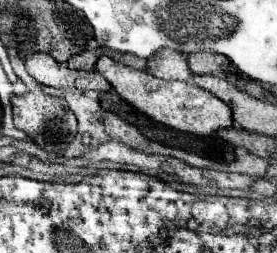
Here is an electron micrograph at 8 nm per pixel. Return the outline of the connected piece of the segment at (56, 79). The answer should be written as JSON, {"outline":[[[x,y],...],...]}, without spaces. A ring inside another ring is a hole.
{"outline":[[[42,52],[28,56],[26,68],[28,68],[30,76],[44,86],[66,88],[66,90],[82,90],[82,92],[84,90],[98,90],[98,92],[110,90],[110,84],[96,70],[92,70],[92,72],[70,70],[68,66],[58,64],[52,56],[42,54]]]}

